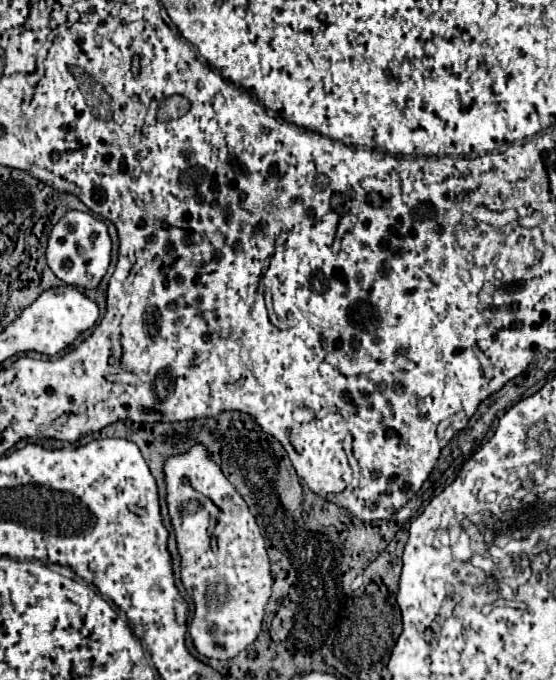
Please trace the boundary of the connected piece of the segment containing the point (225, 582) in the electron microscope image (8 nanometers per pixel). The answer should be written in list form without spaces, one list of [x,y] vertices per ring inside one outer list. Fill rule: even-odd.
[[[193,444],[187,452],[169,456],[163,464],[163,474],[165,474],[165,486],[167,486],[167,496],[165,496],[167,510],[169,510],[173,530],[175,530],[177,552],[181,556],[181,564],[179,564],[181,582],[187,594],[195,602],[195,614],[189,626],[191,640],[195,644],[195,650],[201,656],[219,658],[219,660],[233,658],[241,650],[245,650],[251,642],[255,642],[261,630],[263,610],[271,596],[273,578],[269,572],[269,558],[267,558],[263,536],[245,500],[237,494],[233,484],[223,476],[221,468],[213,462],[213,458],[209,456],[203,444]],[[211,514],[217,514],[217,530],[215,530],[217,550],[211,548],[211,530],[209,530]]]

